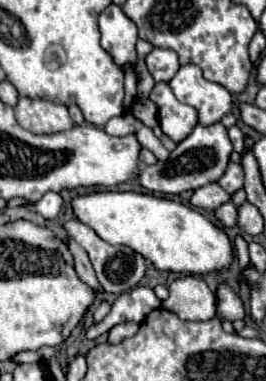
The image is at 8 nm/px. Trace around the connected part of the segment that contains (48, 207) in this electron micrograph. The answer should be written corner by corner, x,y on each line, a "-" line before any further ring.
46,194
34,204
26,204
26,208
30,208
32,212
40,212
44,218
56,218
62,208
62,198
60,194

